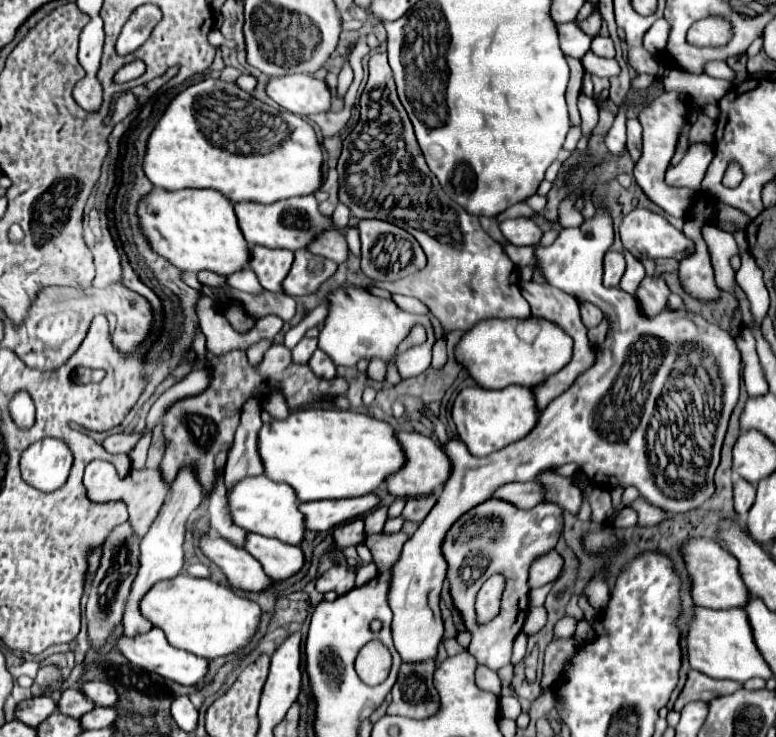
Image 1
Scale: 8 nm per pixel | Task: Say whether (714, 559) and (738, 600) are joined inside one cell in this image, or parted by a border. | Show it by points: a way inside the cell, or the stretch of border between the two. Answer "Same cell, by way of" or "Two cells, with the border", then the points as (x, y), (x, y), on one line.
Same cell, by way of (732, 579)

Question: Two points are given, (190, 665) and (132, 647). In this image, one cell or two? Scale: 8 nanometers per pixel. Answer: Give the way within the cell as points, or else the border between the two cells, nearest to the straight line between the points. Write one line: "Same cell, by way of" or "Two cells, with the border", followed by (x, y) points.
Same cell, by way of (161, 657)

